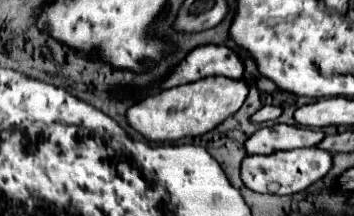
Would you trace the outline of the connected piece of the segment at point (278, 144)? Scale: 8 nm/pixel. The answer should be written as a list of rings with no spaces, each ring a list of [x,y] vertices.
[[[276,124],[256,130],[244,144],[246,154],[272,154],[278,150],[294,150],[294,148],[310,148],[316,146],[324,138],[324,132]]]

